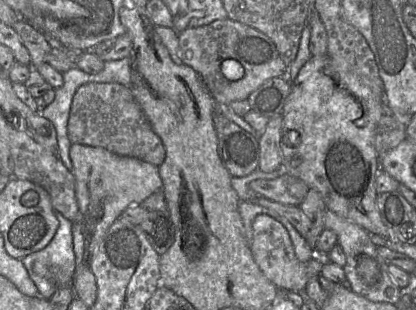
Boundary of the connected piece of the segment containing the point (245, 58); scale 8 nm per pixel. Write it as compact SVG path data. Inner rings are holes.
M230 18L197 28L188 27L178 37L182 64L198 73L220 107L246 100L266 80L283 76L289 69L269 37Z

